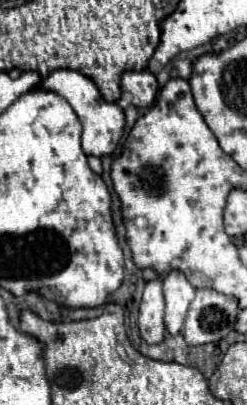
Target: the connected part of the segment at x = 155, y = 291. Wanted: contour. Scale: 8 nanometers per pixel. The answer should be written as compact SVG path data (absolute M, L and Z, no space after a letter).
M160 279L146 283L139 305L138 329L146 343L160 343L164 339L164 295Z

